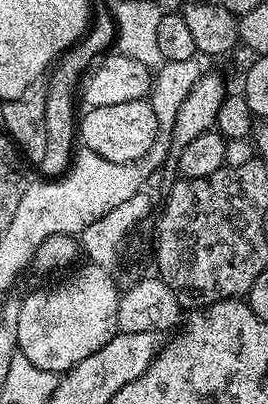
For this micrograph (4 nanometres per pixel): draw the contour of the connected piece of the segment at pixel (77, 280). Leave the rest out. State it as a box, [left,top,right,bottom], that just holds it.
[16,262,121,375]

